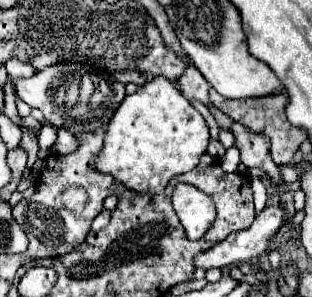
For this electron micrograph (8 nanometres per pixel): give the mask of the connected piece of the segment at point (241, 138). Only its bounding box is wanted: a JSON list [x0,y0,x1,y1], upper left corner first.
[230,122,282,186]

